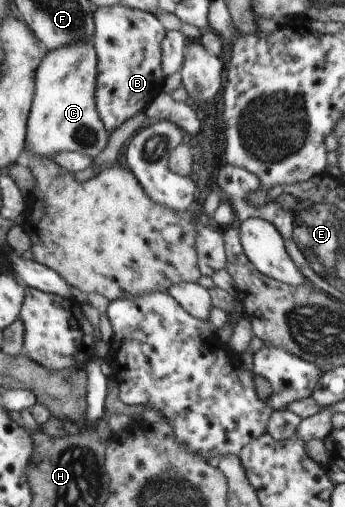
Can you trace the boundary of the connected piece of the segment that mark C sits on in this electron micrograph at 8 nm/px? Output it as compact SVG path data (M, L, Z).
M93 39L86 41L74 40L70 45L62 45L58 49L48 51L36 69L36 95L32 106L30 121L28 122L28 147L30 154L51 159L54 155L68 151L82 154L95 159L106 147L109 134L96 111L96 91L98 59Z

